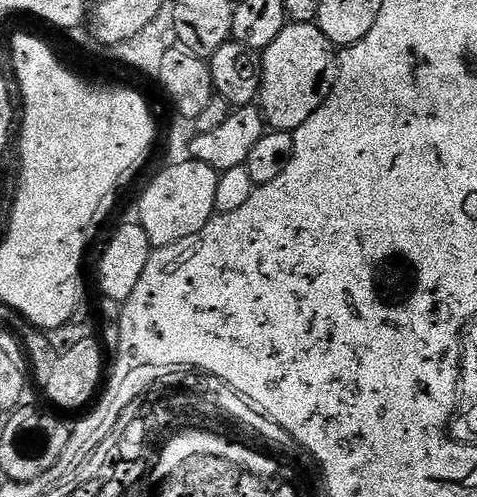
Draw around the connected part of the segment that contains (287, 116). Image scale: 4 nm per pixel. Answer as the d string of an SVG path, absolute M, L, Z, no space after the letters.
M315 23L284 25L282 34L270 42L270 46L263 49L262 63L264 65L264 83L260 85L258 97L259 107L264 113L267 127L280 132L295 133L322 106L322 102L332 92L332 81L338 75L338 48L322 34L322 30Z

